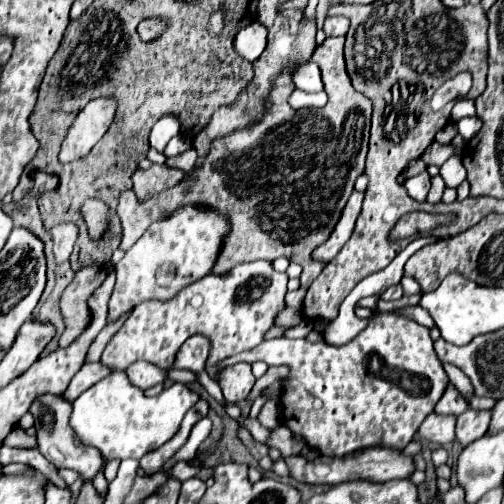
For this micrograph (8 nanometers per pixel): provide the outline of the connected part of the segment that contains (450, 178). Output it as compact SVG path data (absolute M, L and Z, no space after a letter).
M461 154L457 156L451 156L443 166L441 166L441 178L445 180L447 186L451 188L457 188L463 180L465 180L465 166L463 166L463 160L461 160Z

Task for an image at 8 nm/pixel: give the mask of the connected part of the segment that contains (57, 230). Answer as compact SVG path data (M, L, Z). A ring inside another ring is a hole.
M59 224L59 226L51 228L51 236L53 236L55 262L61 264L61 262L69 260L69 256L73 252L73 244L77 240L77 228L73 224Z

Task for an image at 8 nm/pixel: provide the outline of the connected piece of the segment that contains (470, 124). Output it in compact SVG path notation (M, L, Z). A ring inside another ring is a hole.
M473 116L473 118L463 118L463 120L457 122L459 134L461 134L463 138L467 138L467 136L475 136L475 134L479 132L481 126L483 126L483 122L481 122L477 116Z

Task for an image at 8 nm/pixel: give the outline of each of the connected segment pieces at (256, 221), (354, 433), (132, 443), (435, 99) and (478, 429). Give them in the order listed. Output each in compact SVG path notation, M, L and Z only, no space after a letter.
M345 36L327 38L317 46L313 56L313 62L321 68L325 92L329 96L321 114L317 110L307 112L289 106L288 98L296 87L292 77L288 77L291 71L283 70L267 98L267 114L261 122L247 130L233 132L223 140L215 140L207 160L197 170L193 170L197 160L195 150L169 158L167 166L189 172L189 178L179 184L179 188L161 192L147 202L137 202L135 194L129 190L123 192L119 196L119 218L123 226L121 250L129 250L129 242L137 242L153 222L171 216L181 206L215 208L215 212L227 216L231 230L221 244L211 270L213 274L227 272L243 262L273 262L285 256L303 268L301 286L309 288L325 268L325 264L311 258L311 252L323 244L335 228L353 192L353 184L365 168L369 144L373 104L365 94L353 88L345 70L343 44Z
M383 312L373 316L369 326L355 336L345 346L329 346L325 342L311 344L307 338L273 338L259 344L251 352L243 352L243 356L235 356L235 360L225 360L223 366L235 362L263 360L269 366L289 366L287 384L281 396L283 404L283 424L291 428L291 432L303 436L303 440L317 448L323 456L345 456L359 448L391 448L403 450L415 436L423 416L435 410L437 402L445 394L449 386L449 376L433 350L433 340L427 326L417 324L407 316L397 316L391 312Z
M117 370L85 390L71 412L71 428L87 446L95 446L105 460L109 458L141 458L143 454L163 446L179 430L185 412L199 400L187 384L173 384L159 396L145 396L141 388L131 384L127 372Z
M459 72L459 76L449 78L445 84L441 84L434 92L430 106L433 111L443 108L448 102L467 96L473 84L472 76L469 72Z
M469 408L467 412L463 412L463 416L457 418L457 442L461 446L467 446L475 440L479 440L487 428L489 428L489 420L491 420L491 412L487 410L473 410Z

